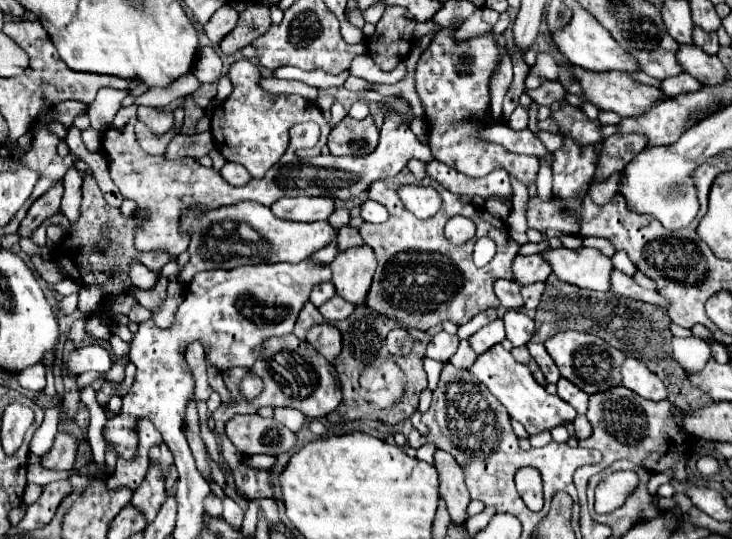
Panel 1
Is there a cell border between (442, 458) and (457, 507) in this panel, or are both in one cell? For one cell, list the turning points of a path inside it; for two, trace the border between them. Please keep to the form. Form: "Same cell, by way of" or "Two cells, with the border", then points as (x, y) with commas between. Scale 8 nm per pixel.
Same cell, by way of (452, 483)

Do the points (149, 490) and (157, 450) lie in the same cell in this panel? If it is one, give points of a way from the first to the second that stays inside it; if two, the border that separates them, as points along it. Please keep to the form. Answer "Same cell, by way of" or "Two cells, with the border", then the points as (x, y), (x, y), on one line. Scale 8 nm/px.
Two cells, with the border (149, 460), (157, 461), (162, 466), (163, 472), (166, 474)

